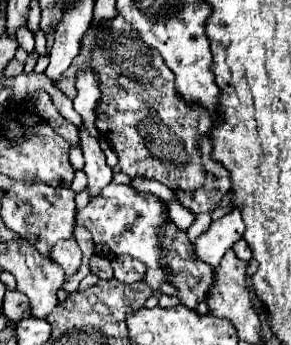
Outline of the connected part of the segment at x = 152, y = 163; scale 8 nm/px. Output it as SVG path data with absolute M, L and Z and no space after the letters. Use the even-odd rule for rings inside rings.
M113 18L107 28L91 30L85 32L83 38L83 48L79 56L73 60L71 68L67 74L61 76L61 80L55 82L55 86L65 92L69 98L75 98L75 74L79 68L91 66L99 74L99 88L101 88L101 98L97 104L97 128L105 138L111 142L113 150L119 156L119 166L121 172L129 174L131 178L141 176L141 178L151 178L159 180L161 184L169 186L171 190L185 190L185 192L195 192L205 184L205 168L199 160L201 150L199 150L199 136L207 134L211 130L211 120L209 114L203 108L193 108L187 106L183 100L179 100L175 88L173 88L173 72L167 68L163 62L161 54L147 48L143 40L137 36L137 32L121 18Z

